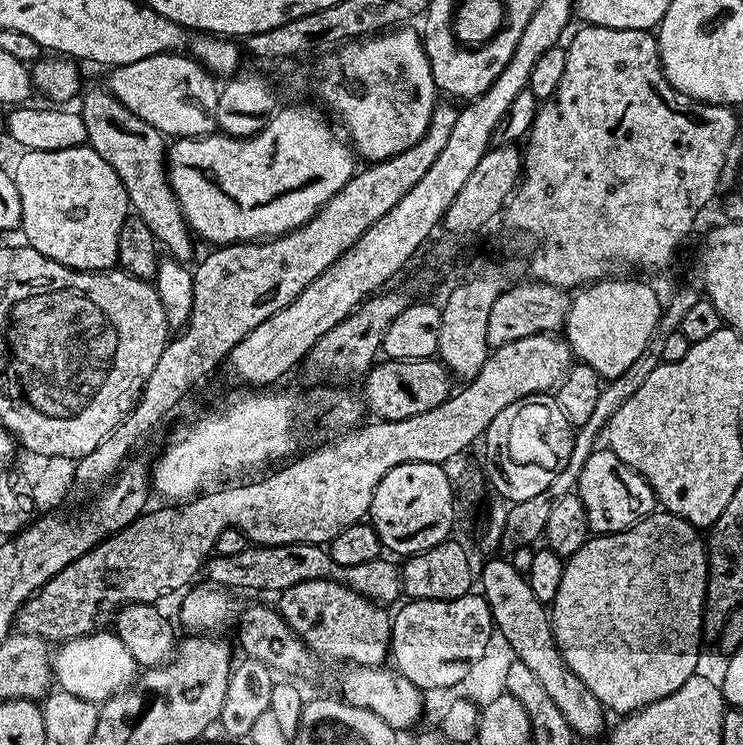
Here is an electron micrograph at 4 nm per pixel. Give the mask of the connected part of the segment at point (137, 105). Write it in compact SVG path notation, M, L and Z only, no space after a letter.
M163 52L142 62L117 64L106 81L108 91L118 98L126 110L138 114L142 122L154 126L168 138L211 136L217 131L216 107L218 106L217 77L206 71L198 61L187 54Z

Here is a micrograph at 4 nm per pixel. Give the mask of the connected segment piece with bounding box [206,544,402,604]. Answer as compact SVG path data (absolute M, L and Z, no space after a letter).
M277 544L275 546L249 546L242 554L233 556L213 555L206 564L206 576L213 585L225 590L249 588L252 592L279 594L290 586L298 586L307 580L337 580L350 590L379 604L394 601L401 595L400 571L386 558L361 562L359 566L338 566L327 547L319 544Z

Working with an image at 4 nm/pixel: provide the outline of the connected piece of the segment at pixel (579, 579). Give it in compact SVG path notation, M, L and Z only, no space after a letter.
M657 510L650 516L639 520L632 528L621 532L612 532L608 536L593 535L574 555L567 557L562 582L558 585L558 594L552 599L550 605L550 619L552 621L552 634L556 639L556 645L560 648L560 654L566 666L586 682L590 694L598 698L598 702L609 713L631 714L640 711L641 708L650 706L678 690L686 678L697 675L700 664L700 644L704 634L704 599L706 598L706 586L708 585L708 554L703 543L696 541L698 530L690 522L682 518L672 516L669 512Z

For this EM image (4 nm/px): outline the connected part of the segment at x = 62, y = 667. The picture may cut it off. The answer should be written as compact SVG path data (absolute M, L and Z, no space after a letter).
M97 630L89 636L63 641L57 648L60 649L52 652L52 675L55 683L59 691L69 692L78 698L103 702L132 687L138 675L137 662L115 631Z

